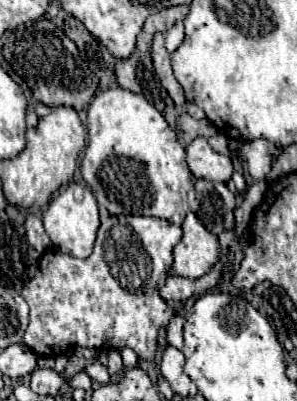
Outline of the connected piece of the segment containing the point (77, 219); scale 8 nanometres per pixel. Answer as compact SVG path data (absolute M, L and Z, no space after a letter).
M71 182L67 189L63 189L49 203L49 209L43 215L43 225L45 225L45 231L47 231L49 239L53 241L53 245L61 253L69 253L69 255L79 257L79 259L89 257L91 251L93 251L93 243L95 243L95 237L97 237L99 225L101 225L97 201L95 201L91 189L76 182Z

